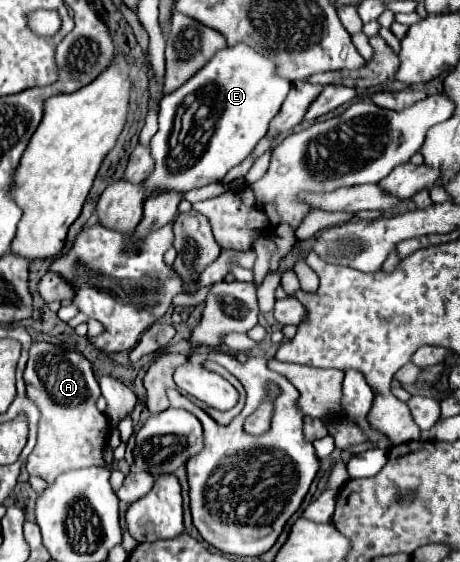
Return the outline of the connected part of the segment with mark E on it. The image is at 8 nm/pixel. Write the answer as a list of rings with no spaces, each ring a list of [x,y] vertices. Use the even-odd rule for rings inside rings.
[[[247,45],[225,47],[215,53],[215,57],[183,87],[161,99],[159,131],[151,139],[151,157],[155,161],[155,167],[143,179],[145,197],[163,191],[175,191],[185,195],[191,189],[223,181],[223,177],[235,165],[239,165],[255,149],[257,141],[267,133],[269,121],[279,113],[289,89],[291,83],[275,73],[273,63]]]

